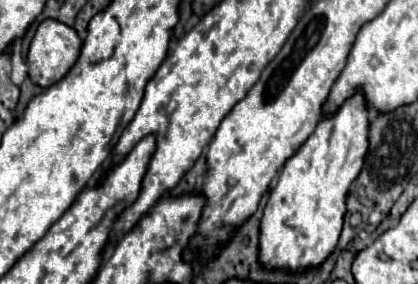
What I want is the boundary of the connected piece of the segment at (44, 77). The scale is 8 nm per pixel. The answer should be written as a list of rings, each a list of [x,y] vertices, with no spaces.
[[[45,19],[41,21],[41,25],[37,27],[37,33],[31,41],[31,47],[27,54],[27,65],[29,65],[28,76],[35,85],[48,88],[55,85],[59,79],[63,79],[63,75],[75,65],[79,51],[81,51],[83,41],[79,39],[77,31],[65,23],[59,23],[55,19]]]

